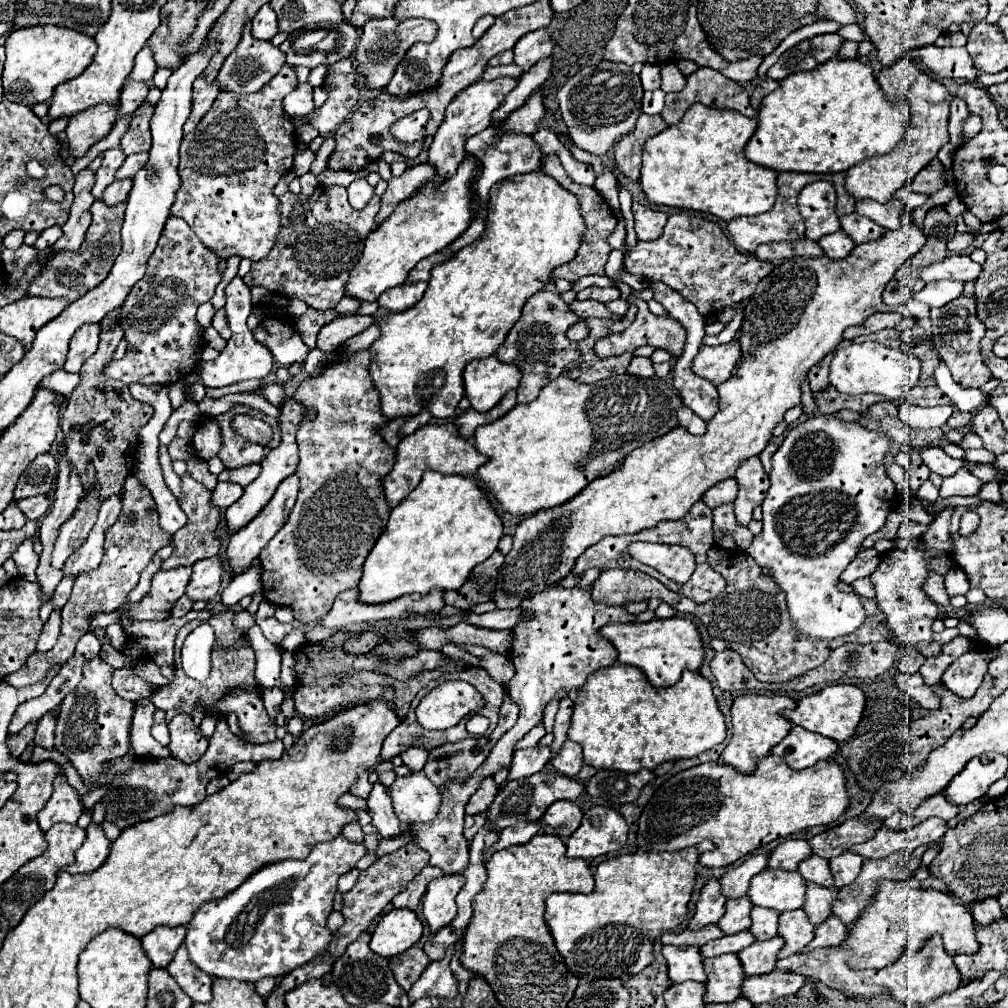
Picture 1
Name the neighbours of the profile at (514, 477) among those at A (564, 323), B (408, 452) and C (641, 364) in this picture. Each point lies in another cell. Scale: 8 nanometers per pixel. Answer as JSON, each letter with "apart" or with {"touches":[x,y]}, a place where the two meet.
{"A":{"touches":[586,382]},"B":{"touches":[480,453]},"C":{"touches":[640,376]}}

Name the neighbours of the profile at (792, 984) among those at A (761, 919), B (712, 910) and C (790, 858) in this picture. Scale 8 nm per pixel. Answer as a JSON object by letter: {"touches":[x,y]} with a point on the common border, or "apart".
{"A":"apart","B":"apart","C":"apart"}

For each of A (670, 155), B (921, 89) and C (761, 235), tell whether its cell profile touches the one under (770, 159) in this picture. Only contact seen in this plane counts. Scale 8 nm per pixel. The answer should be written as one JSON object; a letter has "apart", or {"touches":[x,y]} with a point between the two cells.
{"A":{"touches":[752,161]},"B":{"touches":[892,148]},"C":{"touches":[796,172]}}

